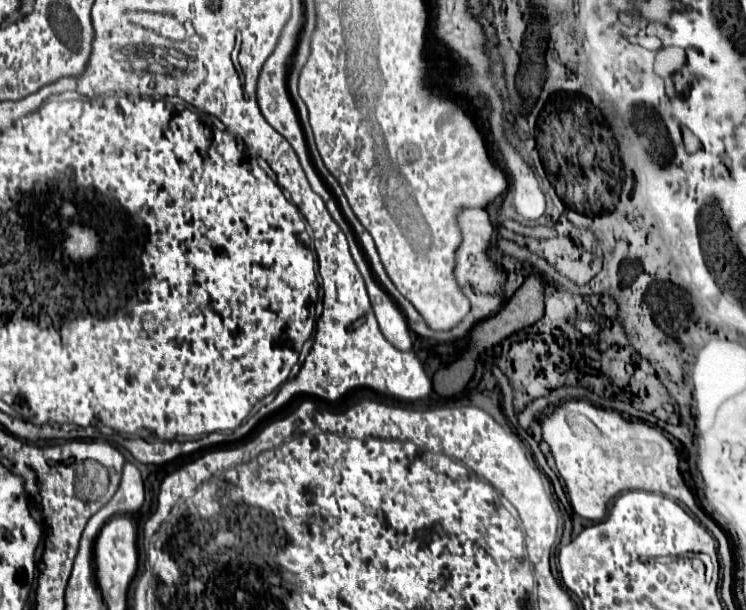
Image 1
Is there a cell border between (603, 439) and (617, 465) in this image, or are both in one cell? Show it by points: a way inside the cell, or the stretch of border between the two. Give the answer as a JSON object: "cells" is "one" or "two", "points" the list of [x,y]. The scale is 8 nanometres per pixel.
{"cells":"one","points":[[612,453]]}

